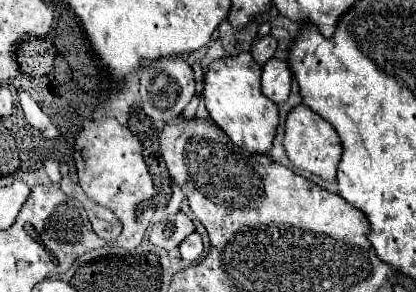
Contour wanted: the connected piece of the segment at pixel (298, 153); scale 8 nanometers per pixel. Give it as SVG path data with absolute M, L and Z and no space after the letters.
M298 105L294 107L284 123L284 151L288 155L288 159L300 167L306 169L322 179L336 179L336 165L340 159L340 139L334 131L334 127L324 121L320 115L316 115L312 109L308 109L306 105Z

